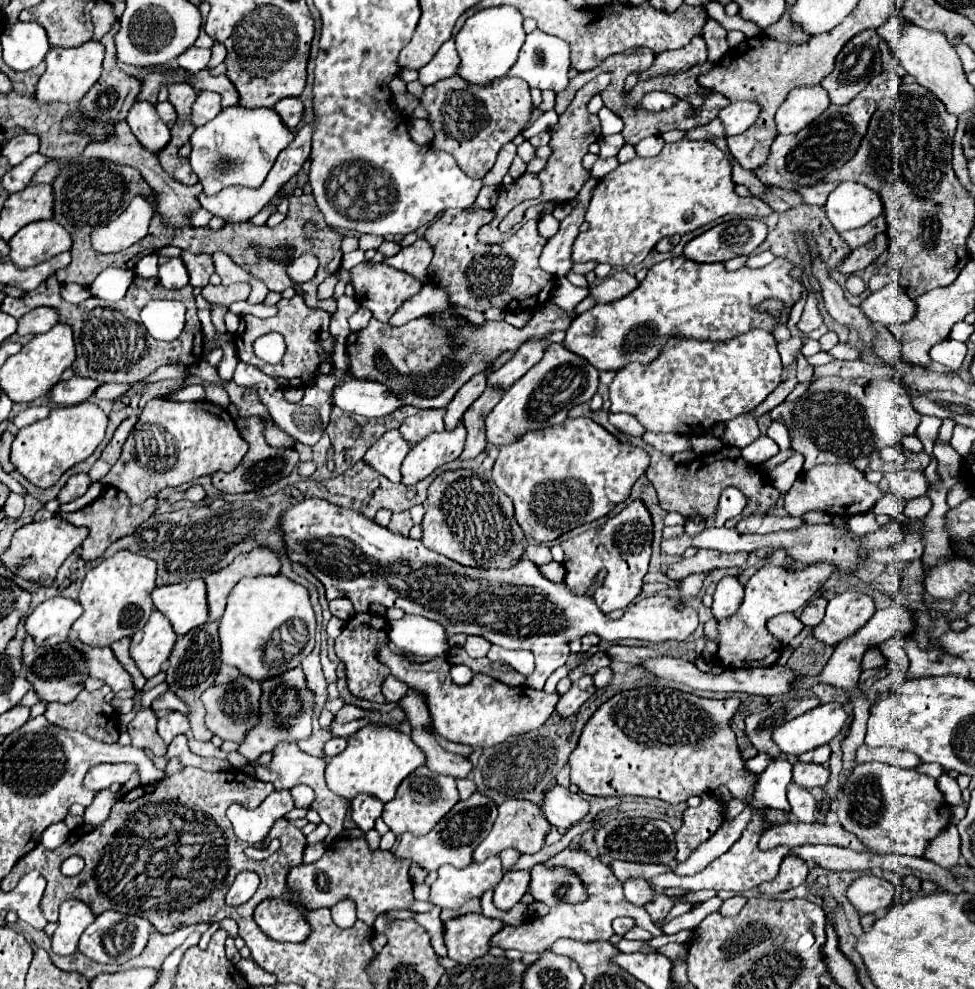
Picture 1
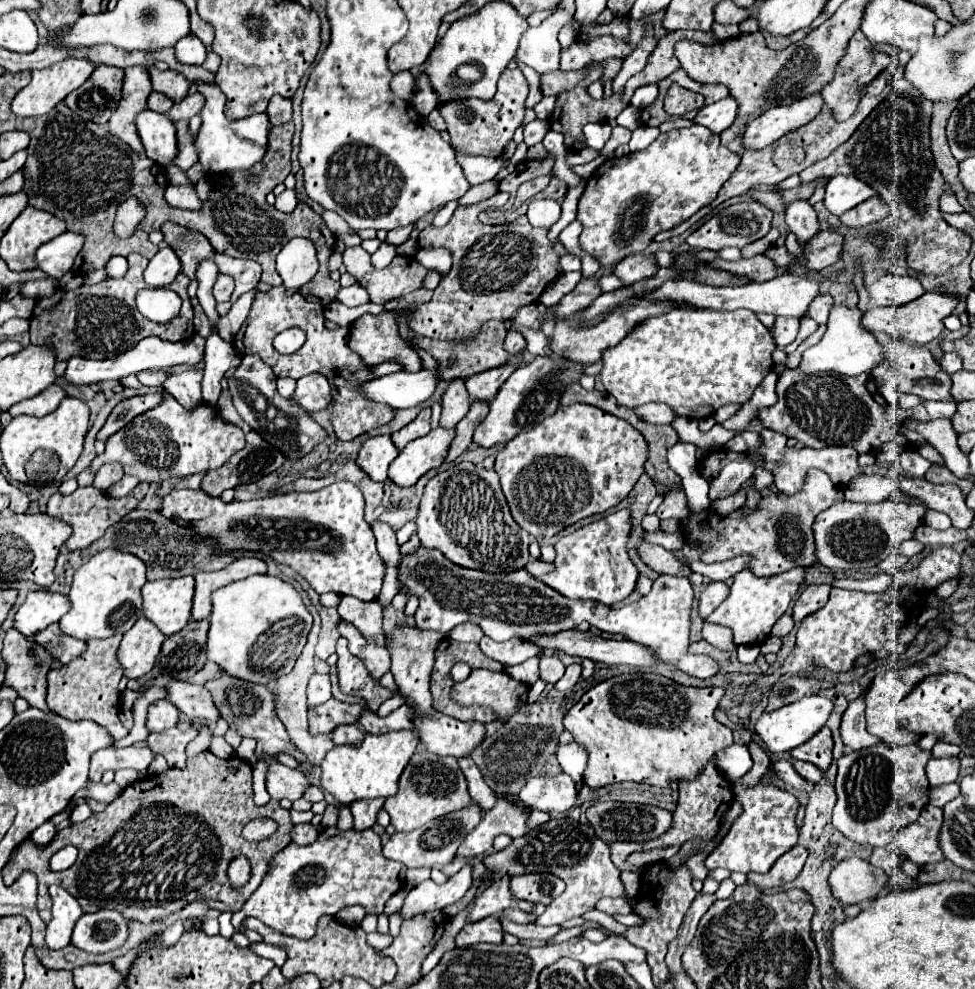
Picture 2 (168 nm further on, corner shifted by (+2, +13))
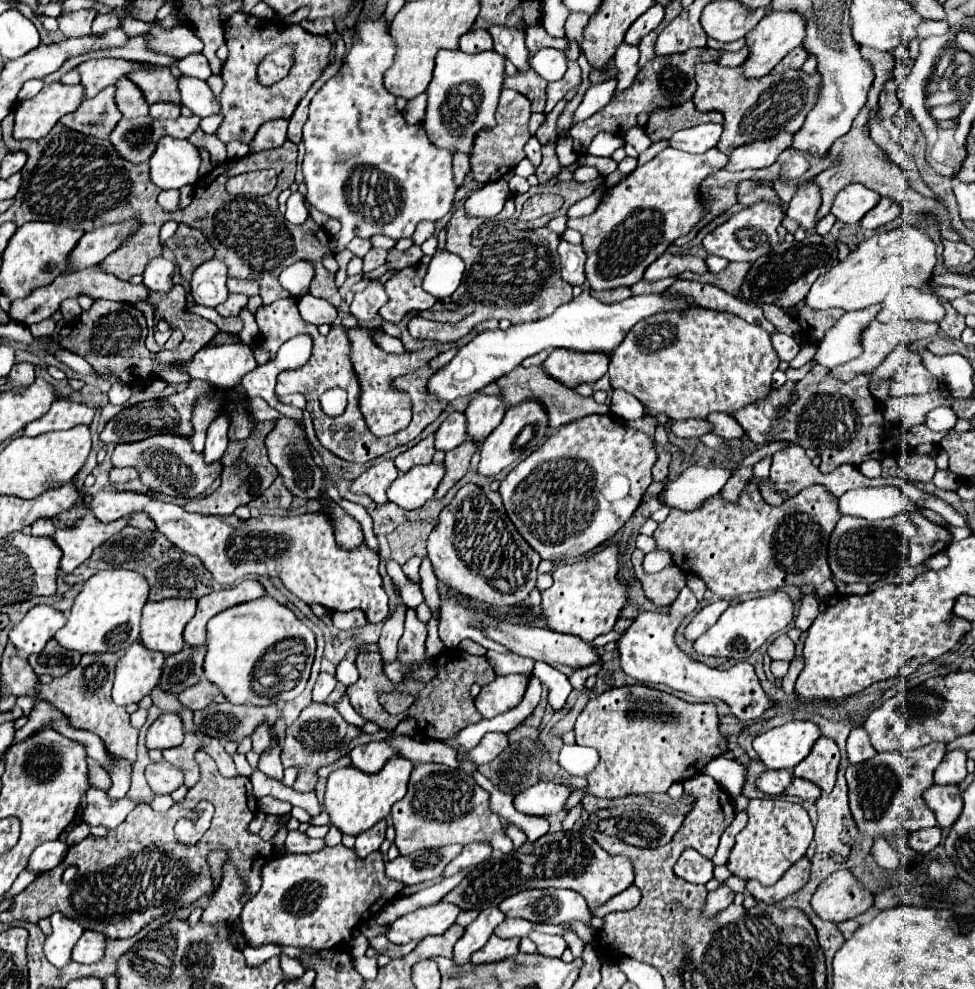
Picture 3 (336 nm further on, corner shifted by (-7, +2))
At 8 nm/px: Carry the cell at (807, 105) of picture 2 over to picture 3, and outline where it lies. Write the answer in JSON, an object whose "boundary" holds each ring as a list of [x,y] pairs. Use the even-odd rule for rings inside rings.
{"boundary":[[[783,132],[783,134],[777,134],[775,138],[739,146],[729,156],[725,170],[739,172],[739,170],[747,170],[747,168],[767,168],[779,158],[779,154],[783,150],[787,150],[791,146],[791,140],[793,140],[793,134]]]}

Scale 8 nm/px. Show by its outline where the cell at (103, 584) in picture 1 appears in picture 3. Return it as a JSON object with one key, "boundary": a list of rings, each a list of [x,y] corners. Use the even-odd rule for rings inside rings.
{"boundary":[[[103,570],[91,576],[67,614],[67,624],[57,630],[55,640],[67,648],[81,654],[95,652],[117,652],[127,650],[139,638],[141,610],[147,602],[149,586],[143,576],[133,570]]]}

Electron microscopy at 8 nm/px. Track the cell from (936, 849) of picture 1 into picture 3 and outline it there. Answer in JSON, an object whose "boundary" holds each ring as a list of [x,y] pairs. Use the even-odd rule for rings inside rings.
{"boundary":[[[939,826],[917,830],[915,834],[909,836],[909,846],[919,854],[931,852],[935,846],[939,846],[939,842],[941,842],[941,828]]]}

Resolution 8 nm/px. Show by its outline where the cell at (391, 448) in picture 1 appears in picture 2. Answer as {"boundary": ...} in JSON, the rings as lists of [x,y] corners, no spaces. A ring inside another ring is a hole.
{"boundary":[[[376,435],[364,441],[356,463],[374,479],[374,481],[384,481],[388,479],[388,467],[396,459],[400,451],[394,447],[390,435]]]}

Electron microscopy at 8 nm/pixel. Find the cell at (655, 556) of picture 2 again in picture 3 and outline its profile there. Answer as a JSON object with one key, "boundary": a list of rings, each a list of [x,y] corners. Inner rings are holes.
{"boundary":[[[635,548],[631,554],[631,562],[635,568],[635,576],[643,586],[645,598],[649,598],[655,606],[669,606],[677,598],[679,590],[685,586],[687,576],[677,566],[667,566],[661,572],[647,574],[641,566],[643,556],[645,556],[645,552]]]}

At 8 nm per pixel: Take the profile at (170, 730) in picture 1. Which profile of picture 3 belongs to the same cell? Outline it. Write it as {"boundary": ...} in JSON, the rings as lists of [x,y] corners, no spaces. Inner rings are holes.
{"boundary":[[[161,714],[147,730],[147,750],[167,750],[183,742],[183,724],[177,714]]]}

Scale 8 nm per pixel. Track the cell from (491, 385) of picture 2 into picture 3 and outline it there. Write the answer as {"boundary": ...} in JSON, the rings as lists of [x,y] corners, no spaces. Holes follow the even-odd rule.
{"boundary":[[[477,394],[469,408],[465,410],[467,438],[473,442],[483,442],[501,424],[503,416],[505,416],[503,398]]]}

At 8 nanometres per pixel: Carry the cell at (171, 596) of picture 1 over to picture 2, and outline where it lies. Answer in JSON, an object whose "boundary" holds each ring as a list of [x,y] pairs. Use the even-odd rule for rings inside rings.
{"boundary":[[[192,575],[162,579],[162,581],[148,581],[142,587],[144,615],[164,635],[172,635],[190,621],[192,597],[194,597]]]}

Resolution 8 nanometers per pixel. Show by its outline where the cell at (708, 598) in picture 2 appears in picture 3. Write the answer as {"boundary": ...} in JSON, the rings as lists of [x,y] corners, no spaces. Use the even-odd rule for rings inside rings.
{"boundary":[[[717,600],[717,602],[711,602],[711,604],[703,606],[703,608],[695,614],[695,618],[685,626],[683,638],[689,640],[689,642],[697,640],[709,626],[713,626],[713,624],[717,622],[717,618],[723,614],[723,610],[725,610],[727,606],[729,606],[729,602],[725,602],[725,600]]]}

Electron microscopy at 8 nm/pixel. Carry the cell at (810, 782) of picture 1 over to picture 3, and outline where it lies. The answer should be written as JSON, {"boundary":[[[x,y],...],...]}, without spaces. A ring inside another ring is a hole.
{"boundary":[[[793,778],[793,782],[785,790],[785,796],[799,796],[803,800],[817,800],[821,796],[821,790],[817,786],[813,786],[813,782]]]}

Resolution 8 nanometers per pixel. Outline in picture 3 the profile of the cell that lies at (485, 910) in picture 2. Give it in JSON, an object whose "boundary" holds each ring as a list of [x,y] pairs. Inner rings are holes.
{"boundary":[[[485,908],[465,930],[465,936],[455,944],[453,962],[457,966],[467,964],[471,954],[485,946],[487,938],[493,934],[493,928],[505,920],[505,914],[499,908]]]}

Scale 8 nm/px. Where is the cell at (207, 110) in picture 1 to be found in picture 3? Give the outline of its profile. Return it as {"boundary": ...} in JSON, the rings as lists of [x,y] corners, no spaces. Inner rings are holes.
{"boundary":[[[151,116],[131,120],[121,118],[107,140],[115,146],[115,152],[121,158],[127,158],[131,164],[139,164],[151,158],[159,138],[189,138],[199,122],[199,116],[179,116],[177,120],[153,120]]]}

